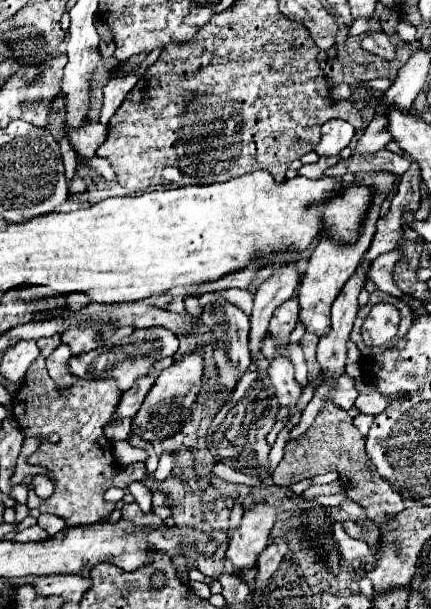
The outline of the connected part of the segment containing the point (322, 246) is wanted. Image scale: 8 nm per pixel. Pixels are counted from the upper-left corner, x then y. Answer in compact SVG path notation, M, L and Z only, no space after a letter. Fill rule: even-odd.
M379 170L379 176L377 178L373 178L373 180L357 180L357 182L375 188L375 200L373 200L373 206L371 206L371 210L367 214L363 236L353 246L341 246L341 244L335 244L333 240L321 238L319 244L317 244L317 248L315 248L315 252L309 258L307 272L305 272L305 278L301 282L301 290L299 290L299 306L301 306L299 318L305 324L305 328L309 332L317 334L317 336L325 336L327 334L327 330L329 330L329 310L331 310L331 304L337 298L337 294L341 292L341 288L345 286L345 282L351 278L351 274L357 270L357 266L361 264L363 254L367 252L367 248L371 244L371 238L375 234L375 222L379 218L379 206L387 198L389 190L393 188L395 176L391 172L381 172Z

